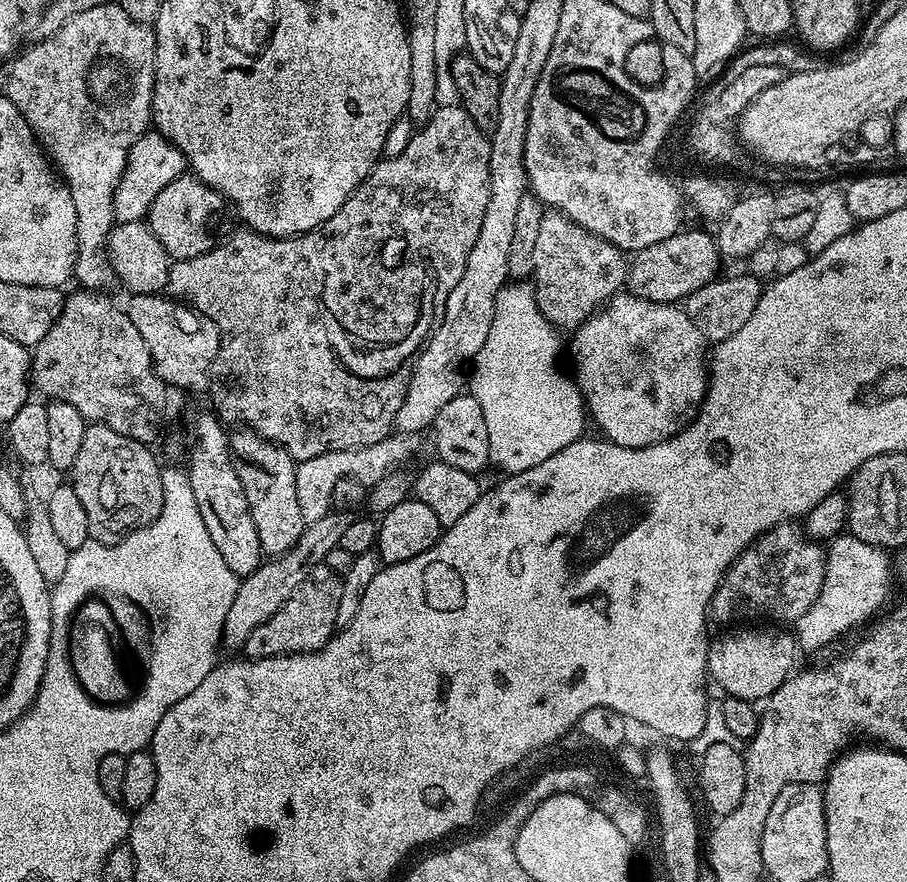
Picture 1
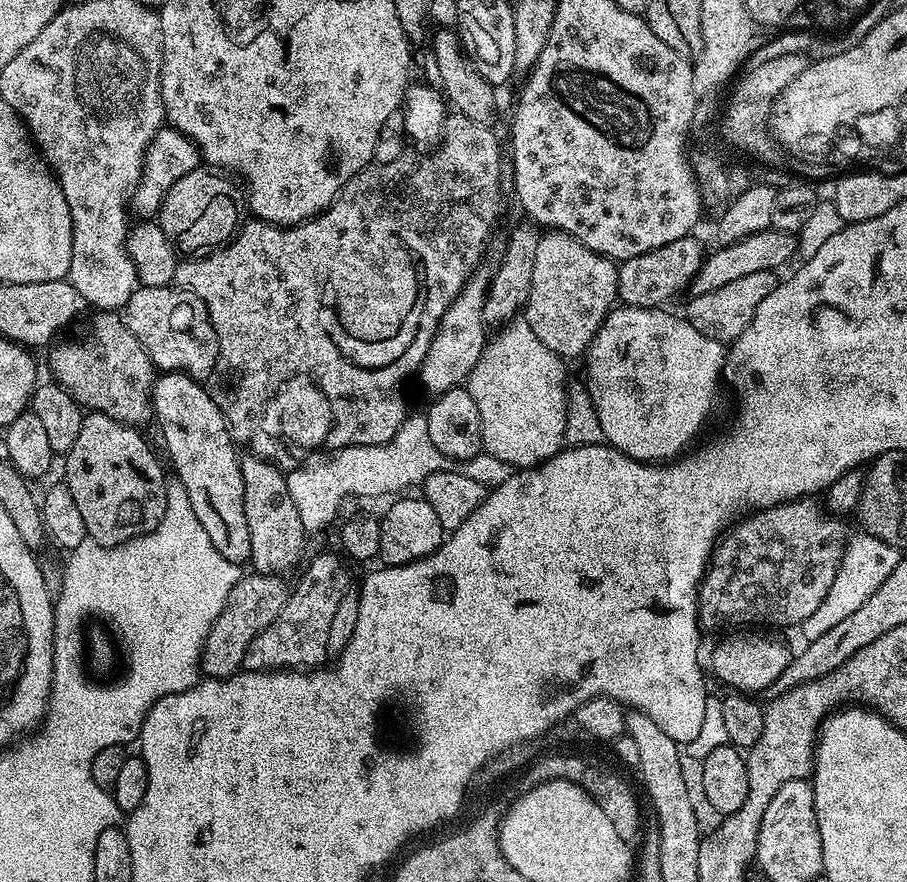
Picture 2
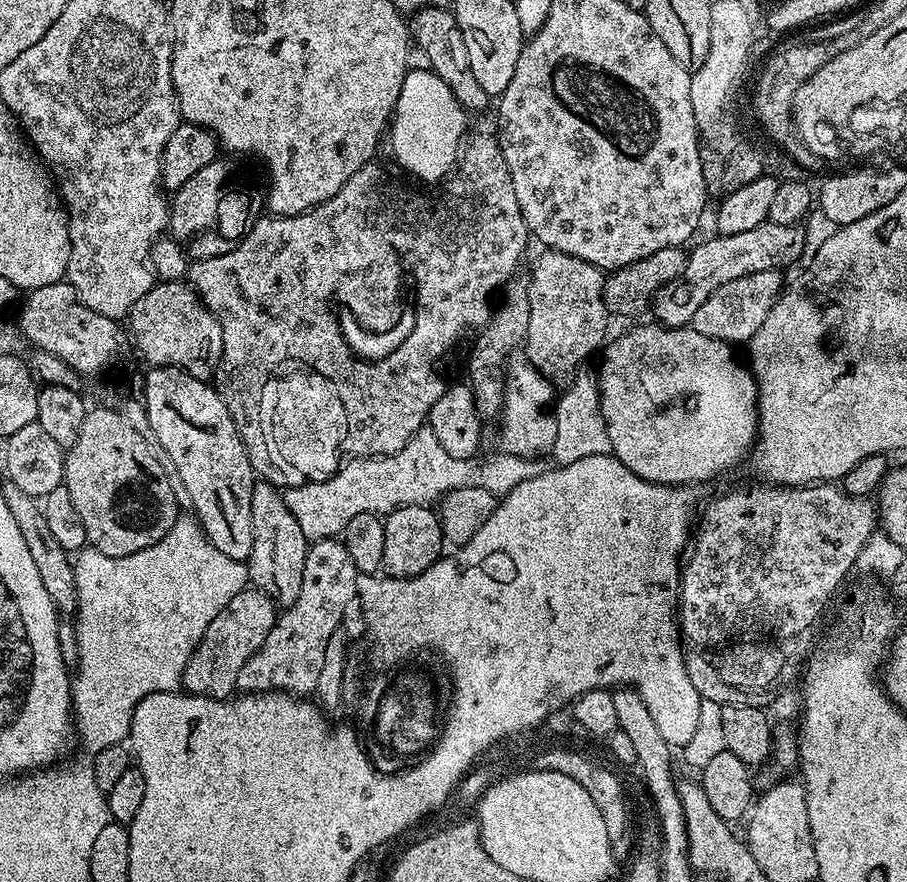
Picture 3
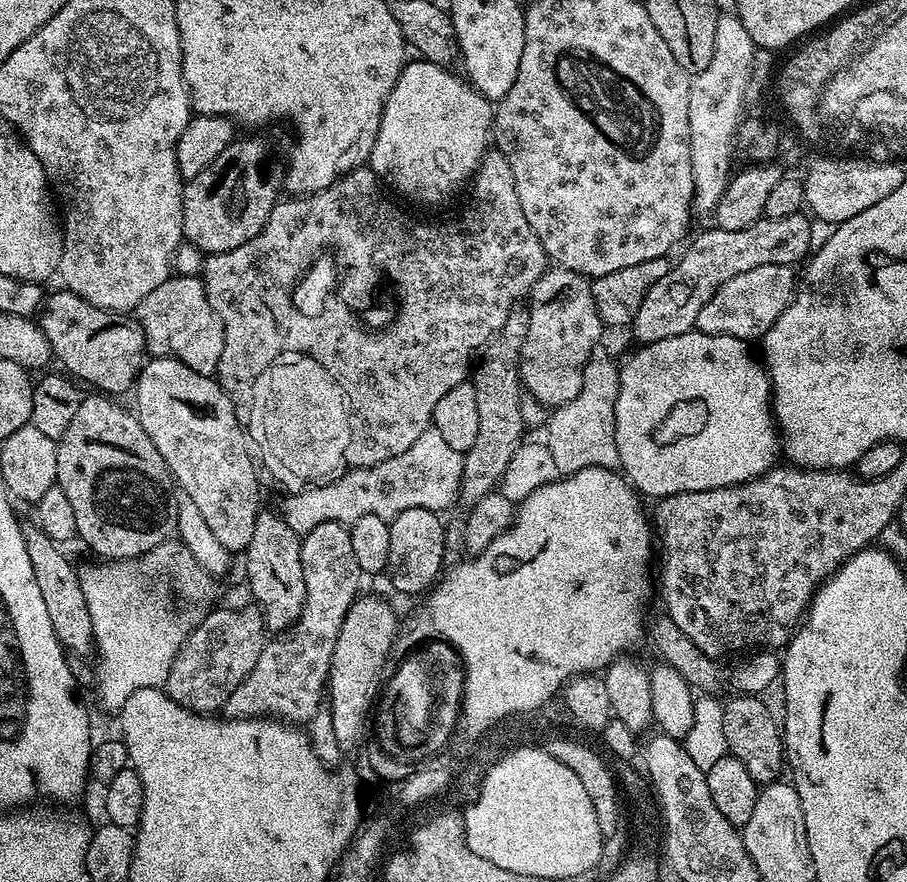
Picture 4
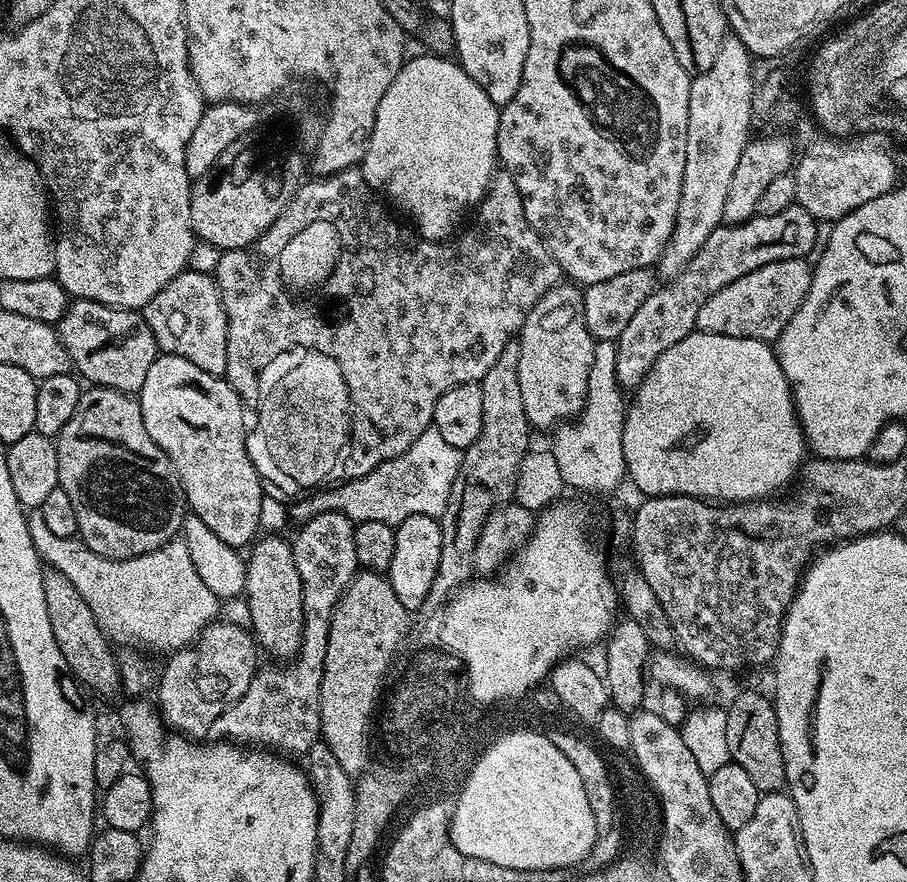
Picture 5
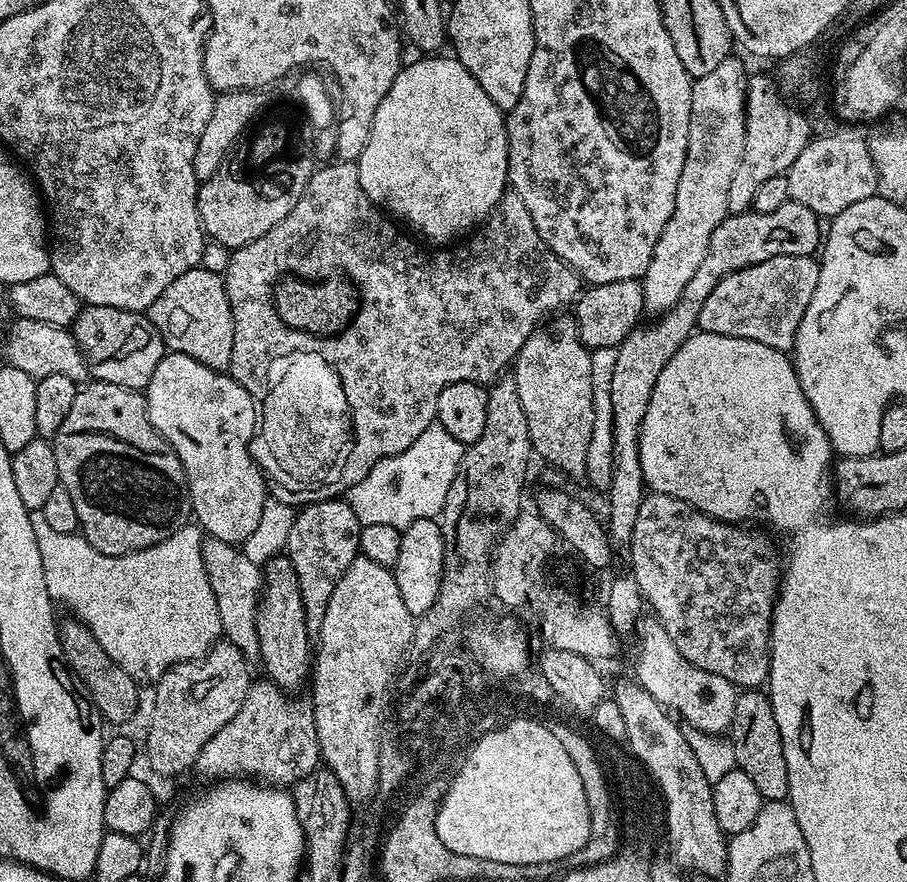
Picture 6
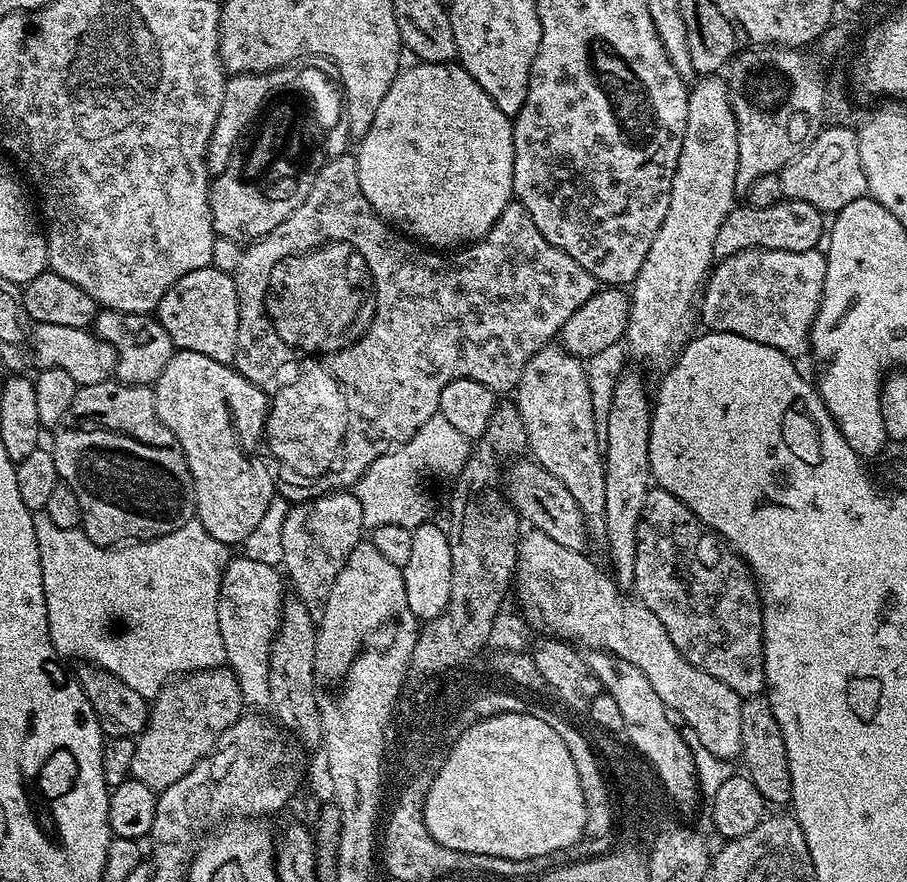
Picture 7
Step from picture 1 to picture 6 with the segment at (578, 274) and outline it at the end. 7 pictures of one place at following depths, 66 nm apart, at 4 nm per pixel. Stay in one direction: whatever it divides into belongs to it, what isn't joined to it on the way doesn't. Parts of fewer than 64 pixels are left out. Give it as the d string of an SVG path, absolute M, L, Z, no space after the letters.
M564 315L541 323L530 338L526 338L514 361L514 375L518 399L522 402L522 410L526 410L526 426L530 430L533 453L552 464L548 466L559 470L565 477L583 477L587 466L587 447L594 430L592 353L580 341L575 319Z

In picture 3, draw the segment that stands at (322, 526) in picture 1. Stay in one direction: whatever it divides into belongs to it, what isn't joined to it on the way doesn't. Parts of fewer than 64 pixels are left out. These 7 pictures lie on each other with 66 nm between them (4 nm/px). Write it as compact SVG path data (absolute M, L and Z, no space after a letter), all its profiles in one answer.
M255 586L234 594L218 618L206 626L206 634L202 634L196 649L190 654L190 662L186 662L184 667L183 691L196 698L222 700L231 697L237 691L238 670L242 670L258 646L266 642L266 634L270 634L276 624L277 615L276 601Z

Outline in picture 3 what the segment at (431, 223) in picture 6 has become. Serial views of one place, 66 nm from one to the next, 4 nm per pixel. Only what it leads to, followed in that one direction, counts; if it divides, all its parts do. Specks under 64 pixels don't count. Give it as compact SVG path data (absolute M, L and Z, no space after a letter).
M413 67L404 76L396 111L390 121L392 156L412 176L432 184L443 181L457 167L466 140L469 113L450 94L450 86L427 67Z

